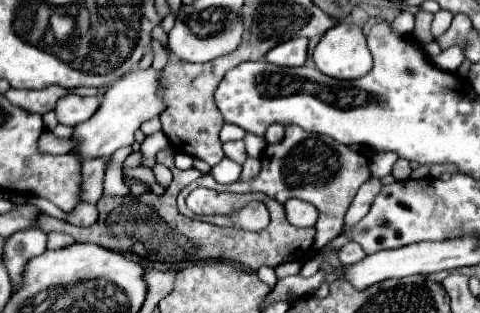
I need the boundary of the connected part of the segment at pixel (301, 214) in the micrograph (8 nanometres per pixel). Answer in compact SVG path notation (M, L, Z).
M289 199L285 203L285 211L287 211L289 223L295 227L313 227L319 217L319 211L311 203L305 203L299 199Z

